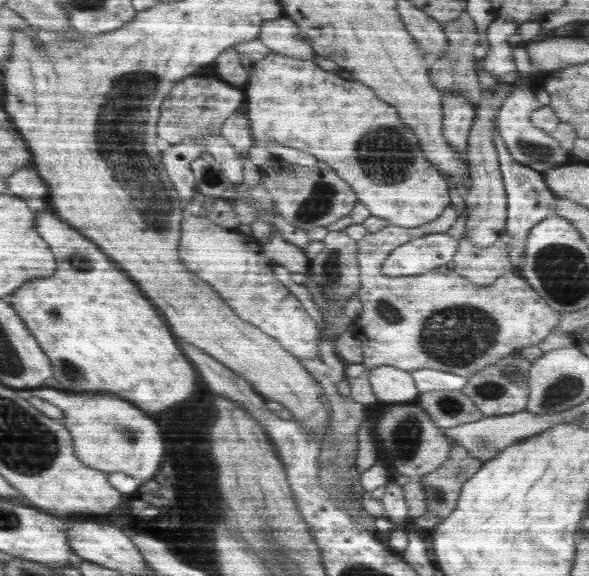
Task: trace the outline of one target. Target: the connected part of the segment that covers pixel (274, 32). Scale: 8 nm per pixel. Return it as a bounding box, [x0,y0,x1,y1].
[258,16,314,58]

